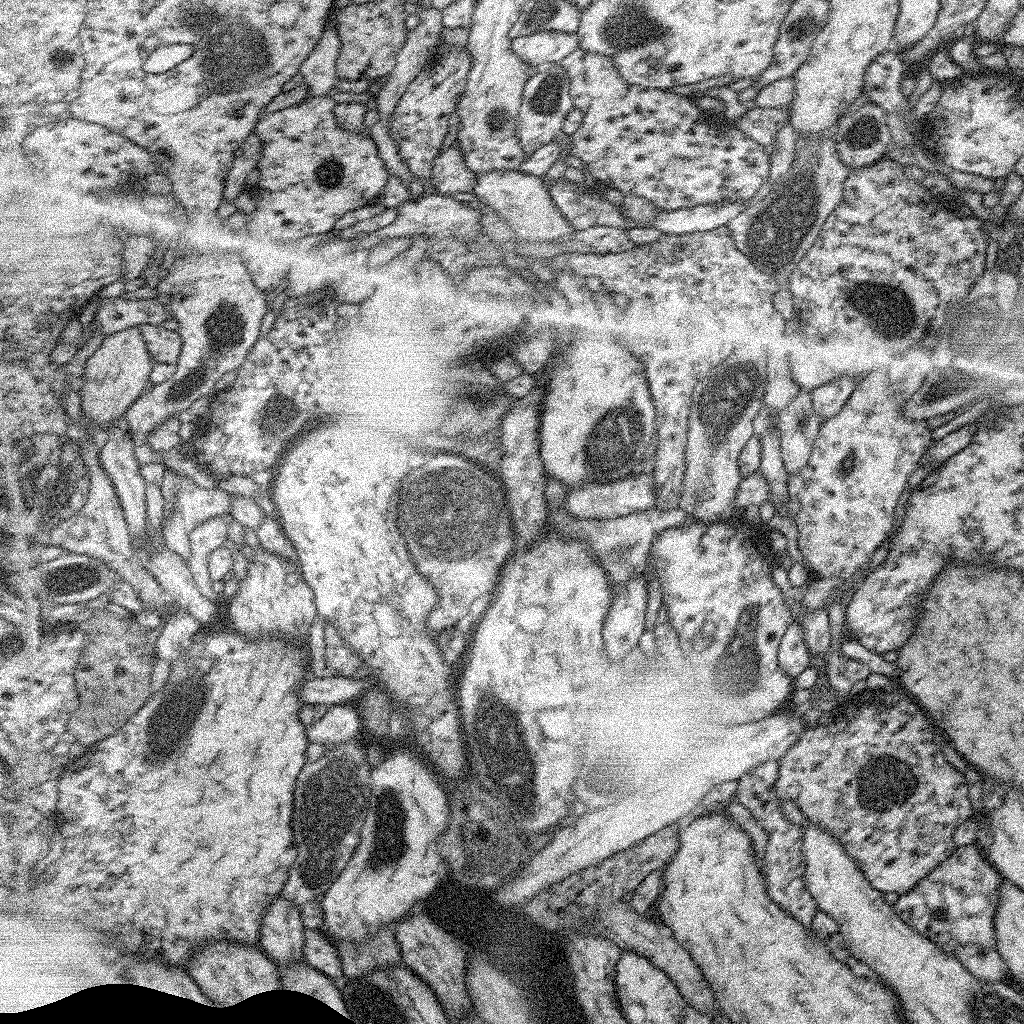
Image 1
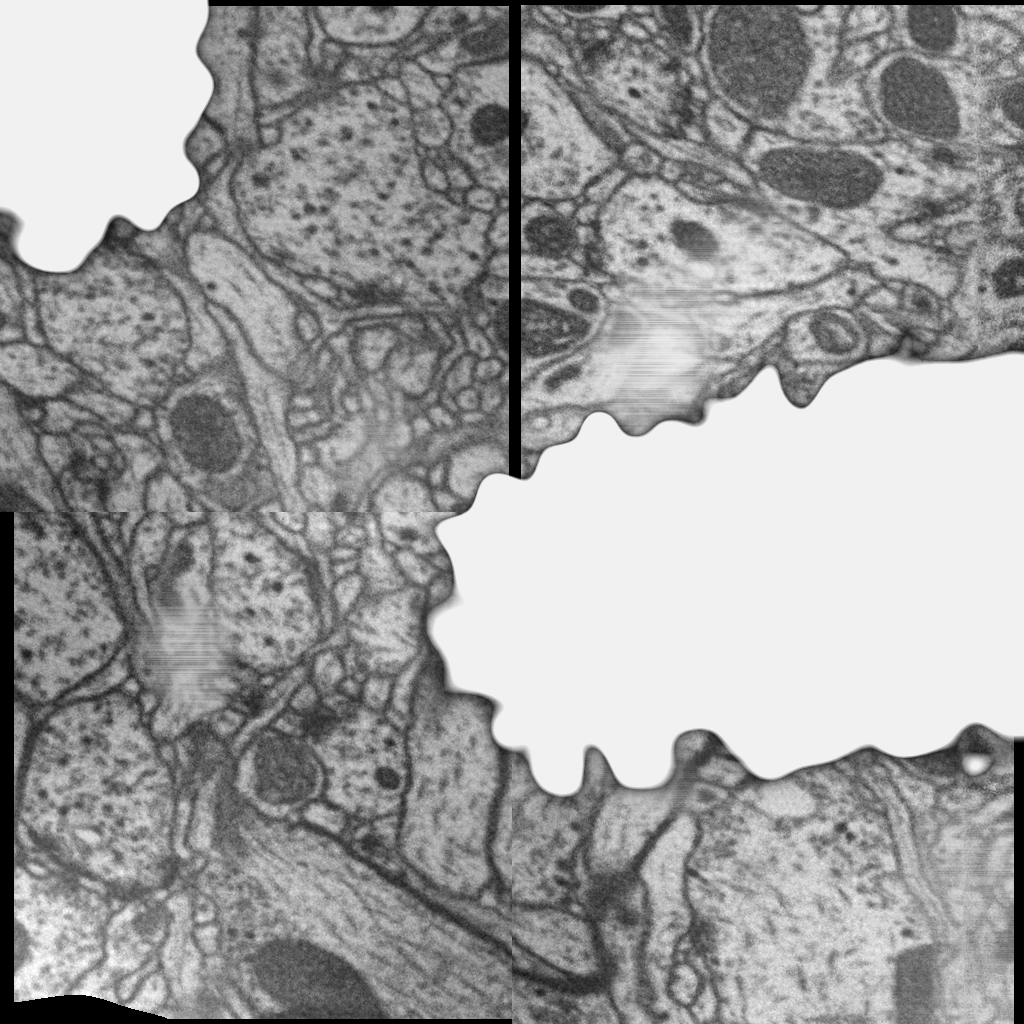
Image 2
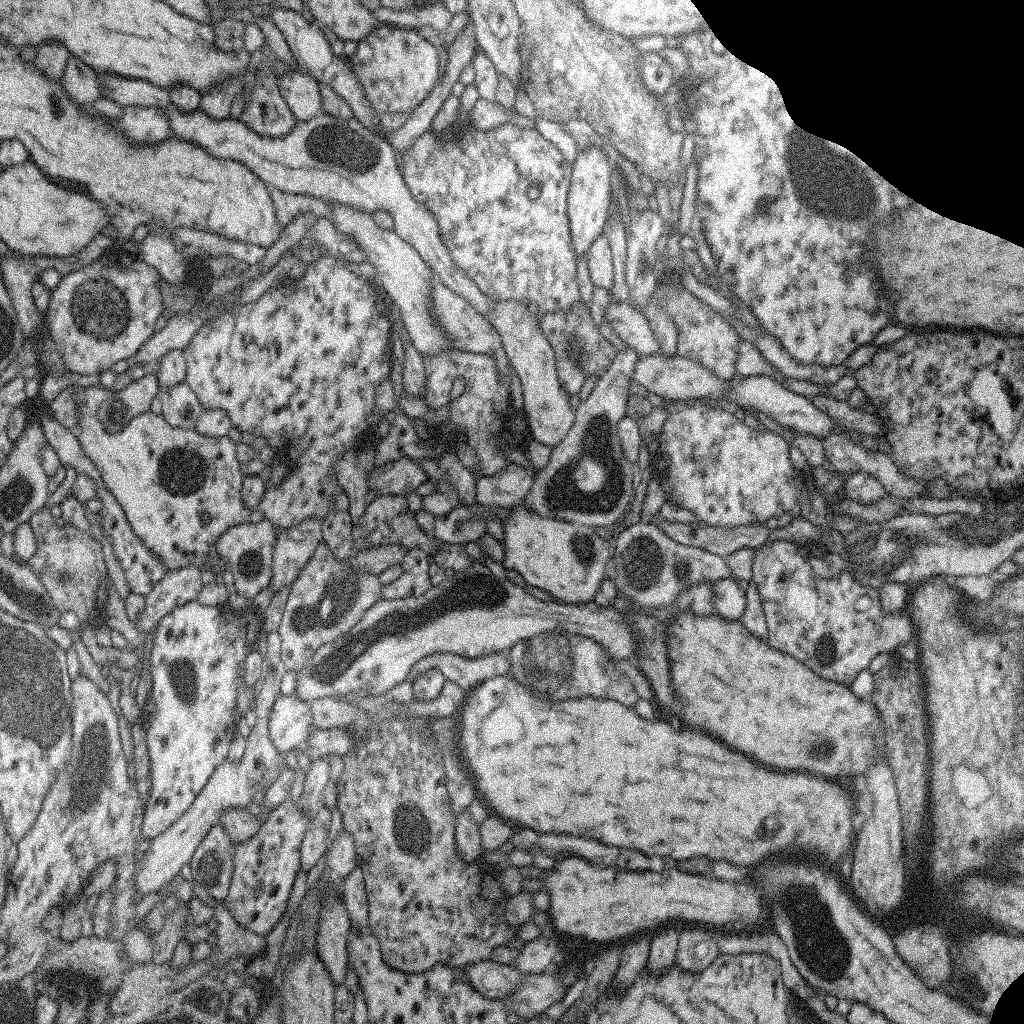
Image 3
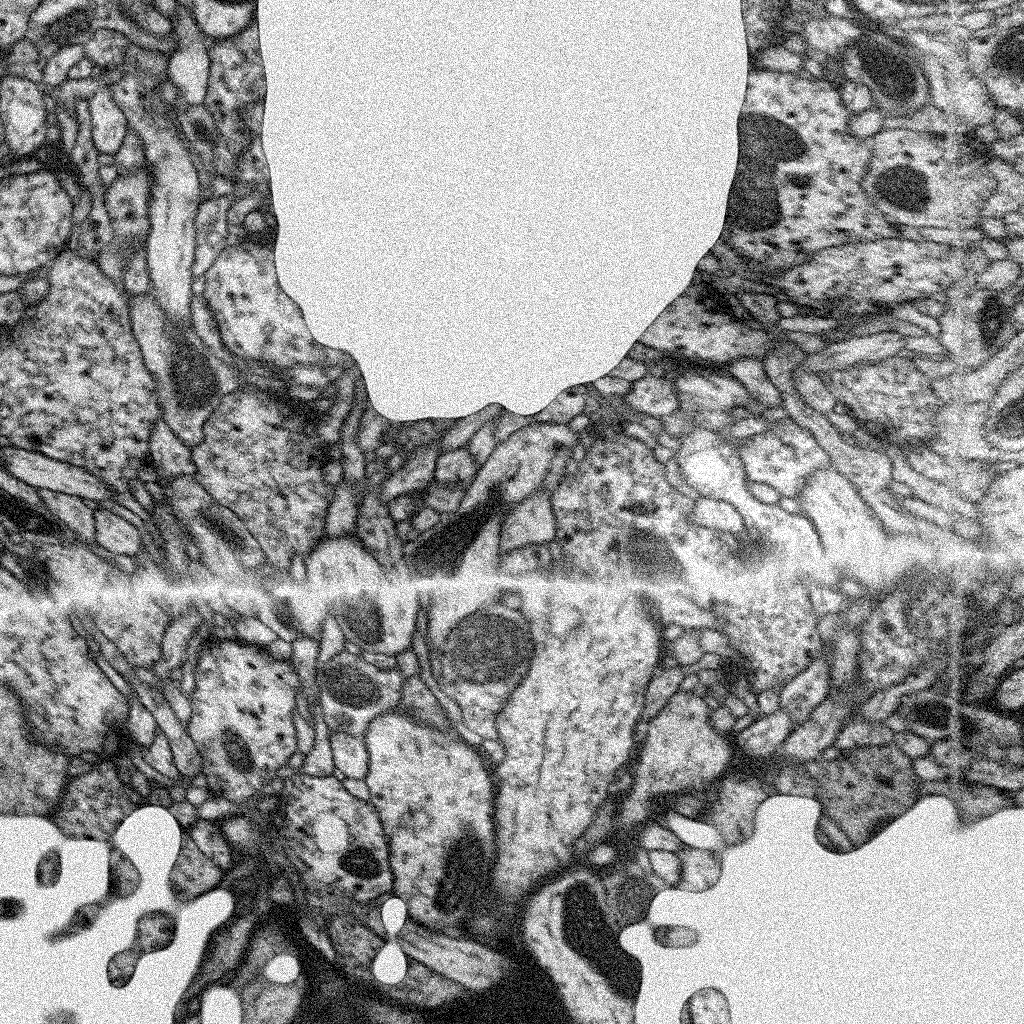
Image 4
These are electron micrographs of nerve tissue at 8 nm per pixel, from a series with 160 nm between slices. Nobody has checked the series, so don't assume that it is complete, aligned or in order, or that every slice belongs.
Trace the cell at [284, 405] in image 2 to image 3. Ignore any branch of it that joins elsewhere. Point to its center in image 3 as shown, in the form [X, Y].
[468, 332]

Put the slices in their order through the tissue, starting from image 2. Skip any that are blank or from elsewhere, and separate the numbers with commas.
2, 3, 4, 1

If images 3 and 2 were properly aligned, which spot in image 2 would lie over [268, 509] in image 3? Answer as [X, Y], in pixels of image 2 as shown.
[483, 224]

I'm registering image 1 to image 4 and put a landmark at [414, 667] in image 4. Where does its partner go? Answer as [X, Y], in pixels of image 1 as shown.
[543, 522]

